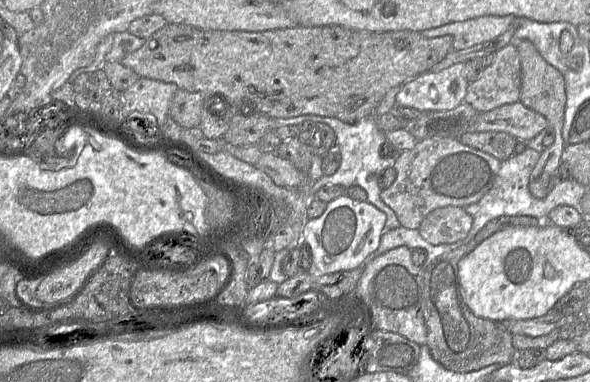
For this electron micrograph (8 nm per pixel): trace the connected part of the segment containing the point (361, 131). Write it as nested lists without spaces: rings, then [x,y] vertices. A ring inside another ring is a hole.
[[[305,114],[291,118],[273,119],[273,129],[285,125],[299,125],[308,120],[329,125],[336,134],[336,144],[341,152],[341,164],[338,170],[332,175],[323,175],[316,182],[312,183],[312,192],[316,192],[326,185],[341,185],[345,188],[360,186],[367,192],[367,201],[386,214],[385,230],[391,230],[401,226],[395,212],[380,197],[381,189],[377,181],[378,174],[387,168],[394,167],[398,153],[392,157],[384,157],[381,154],[382,146],[386,142],[386,133],[378,128],[375,122],[375,115],[364,117],[350,124],[337,118]]]

